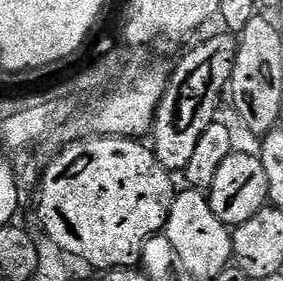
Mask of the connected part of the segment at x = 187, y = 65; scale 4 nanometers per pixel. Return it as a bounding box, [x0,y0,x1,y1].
[152,35,238,174]

